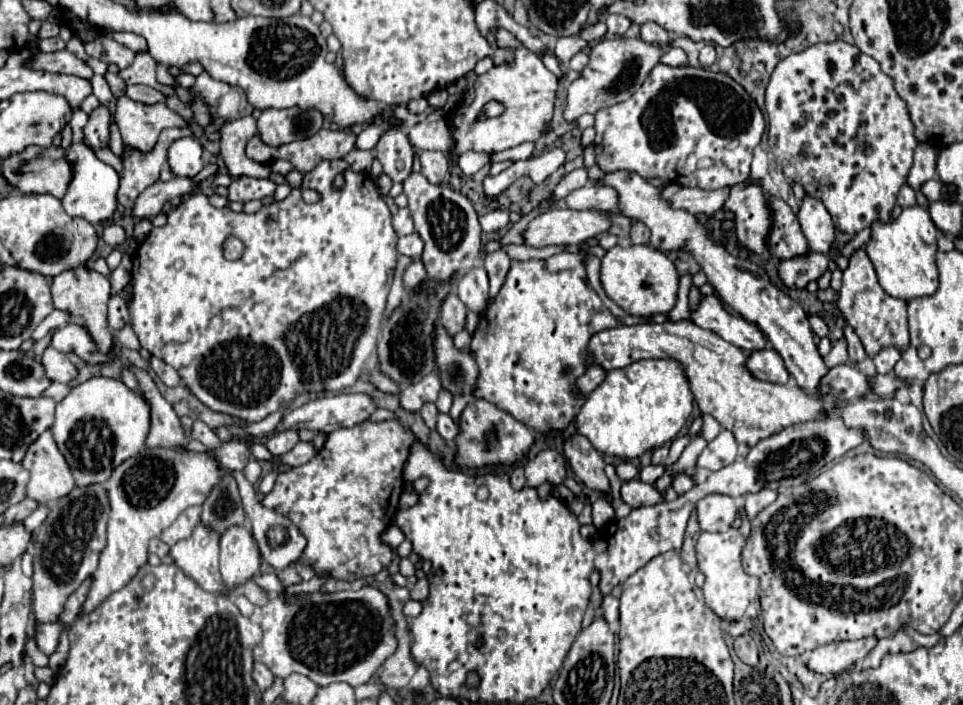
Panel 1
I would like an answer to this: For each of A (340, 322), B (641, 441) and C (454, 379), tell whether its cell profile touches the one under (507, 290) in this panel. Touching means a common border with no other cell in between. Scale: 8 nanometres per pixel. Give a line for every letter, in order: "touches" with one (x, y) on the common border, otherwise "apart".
A: apart
B: touches (579, 410)
C: touches (478, 369)

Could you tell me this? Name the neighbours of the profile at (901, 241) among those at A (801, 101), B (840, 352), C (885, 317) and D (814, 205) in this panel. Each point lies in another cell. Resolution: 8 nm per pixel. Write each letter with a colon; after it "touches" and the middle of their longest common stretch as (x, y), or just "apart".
A: touches (880, 220)
B: apart
C: touches (879, 282)
D: apart

